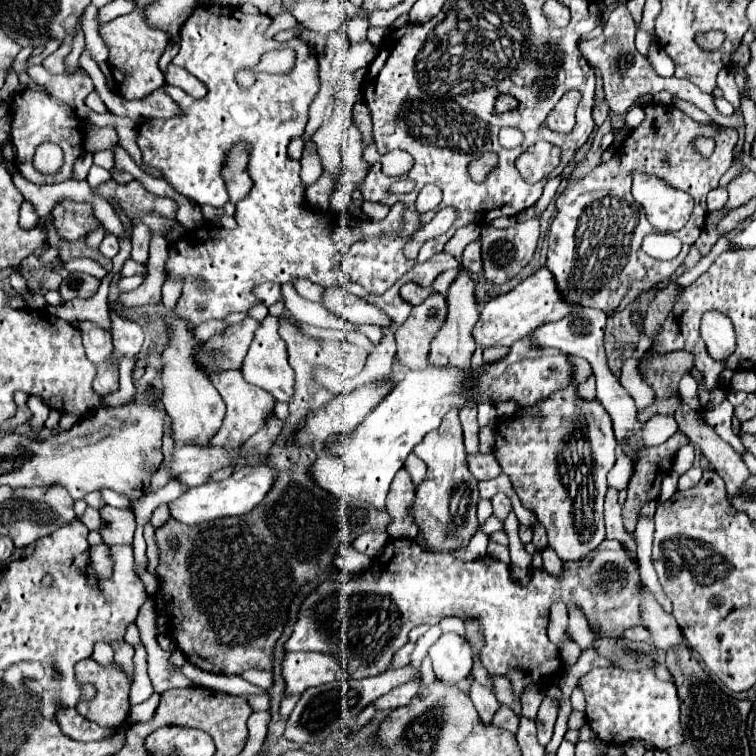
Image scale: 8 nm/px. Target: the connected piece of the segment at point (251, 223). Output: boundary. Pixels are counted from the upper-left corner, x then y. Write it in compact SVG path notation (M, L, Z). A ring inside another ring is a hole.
M221 5L197 7L181 29L181 51L172 62L203 81L207 95L203 99L193 99L179 87L165 87L165 93L169 93L173 101L183 107L185 115L167 119L161 127L159 119L147 119L139 127L137 143L139 149L145 149L145 154L142 154L145 167L159 169L163 179L179 195L197 205L225 205L227 191L221 177L225 155L239 141L247 141L251 145L249 175L253 179L253 187L249 195L237 203L237 227L224 229L213 226L204 229L203 226L197 231L194 229L190 235L189 231L185 232L181 241L177 239L169 245L165 279L183 279L183 291L175 305L175 315L191 321L193 325L201 325L209 319L223 319L233 311L249 311L253 305L261 303L253 295L253 289L265 281L283 285L295 283L297 279L309 279L321 287L341 287L371 301L393 319L393 325L399 327L411 313L411 305L399 297L399 287L407 281L417 281L419 285L429 287L439 273L459 269L461 261L449 253L437 253L429 261L407 271L407 279L397 279L395 285L383 295L365 291L341 271L341 257L355 241L361 239L361 233L366 236L400 234L405 206L395 204L387 217L380 221L380 228L376 221L357 221L357 225L353 221L351 227L343 227L343 233L337 233L339 227L335 223L325 223L319 213L305 207L305 185L299 177L301 163L291 161L287 145L293 137L303 135L307 125L307 109L319 91L317 53L297 37L287 43L265 37L269 25L271 17L263 13L243 13L241 9ZM277 45L291 45L297 51L297 61L291 73L257 73L255 83L249 89L239 87L235 73L239 69L255 67L261 53L277 49ZM199 281L207 283L205 289L197 285ZM201 303L205 305L205 311L197 311L197 305Z

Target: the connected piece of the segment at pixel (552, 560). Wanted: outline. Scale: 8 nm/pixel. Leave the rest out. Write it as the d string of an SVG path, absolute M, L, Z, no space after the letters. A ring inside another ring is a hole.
M547 547L547 549L543 551L543 565L545 565L545 569L551 571L549 575L561 575L563 561L557 557L557 553L553 553L551 547Z

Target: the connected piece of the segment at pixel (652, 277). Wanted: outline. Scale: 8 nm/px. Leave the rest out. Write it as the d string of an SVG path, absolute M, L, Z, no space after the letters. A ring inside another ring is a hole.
M651 103L651 105L645 107L645 113L647 113L645 121L629 133L627 141L621 145L621 149L615 151L615 157L611 161L597 165L581 181L569 183L559 193L559 197L555 201L557 217L553 219L551 229L549 229L549 251L547 251L547 265L545 267L553 273L553 279L557 283L557 291L563 295L563 299L567 299L567 303L581 305L581 307L597 307L597 309L605 311L607 315L629 307L629 303L639 299L641 293L645 293L651 287L657 287L661 281L669 279L675 273L675 269L683 263L683 259L687 257L689 247L695 243L695 239L701 233L701 227L705 225L705 217L707 217L705 199L707 199L707 193L711 189L719 187L719 179L725 175L725 171L733 163L733 149L737 145L737 131L735 129L725 127L725 129L717 131L715 127L699 125L675 107L659 107L659 105ZM697 137L715 139L715 151L709 157L701 157L695 151L693 143L695 143ZM633 171L657 175L659 179L663 179L671 187L677 187L677 189L689 193L695 201L695 207L693 207L691 217L685 223L685 227L673 233L675 237L679 237L683 241L683 249L671 261L653 259L653 257L645 255L643 249L641 249L643 237L649 235L649 233L659 233L659 231L647 223L645 213L639 211L639 203L631 197L631 173Z

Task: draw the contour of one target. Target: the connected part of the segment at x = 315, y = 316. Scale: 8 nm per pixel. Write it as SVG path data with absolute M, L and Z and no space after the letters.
M283 285L283 297L285 297L285 307L301 323L317 325L317 327L329 327L329 329L343 329L343 331L355 331L355 325L337 319L331 311L327 311L321 303L311 303L295 291L293 285Z

